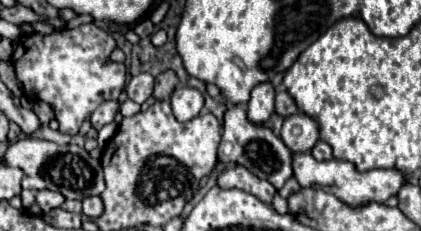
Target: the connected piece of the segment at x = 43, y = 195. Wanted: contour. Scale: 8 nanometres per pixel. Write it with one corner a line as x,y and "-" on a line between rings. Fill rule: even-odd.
38,190
36,192
36,204
42,208
42,212
62,206
62,202
64,202
64,196
60,192
52,192
52,190

